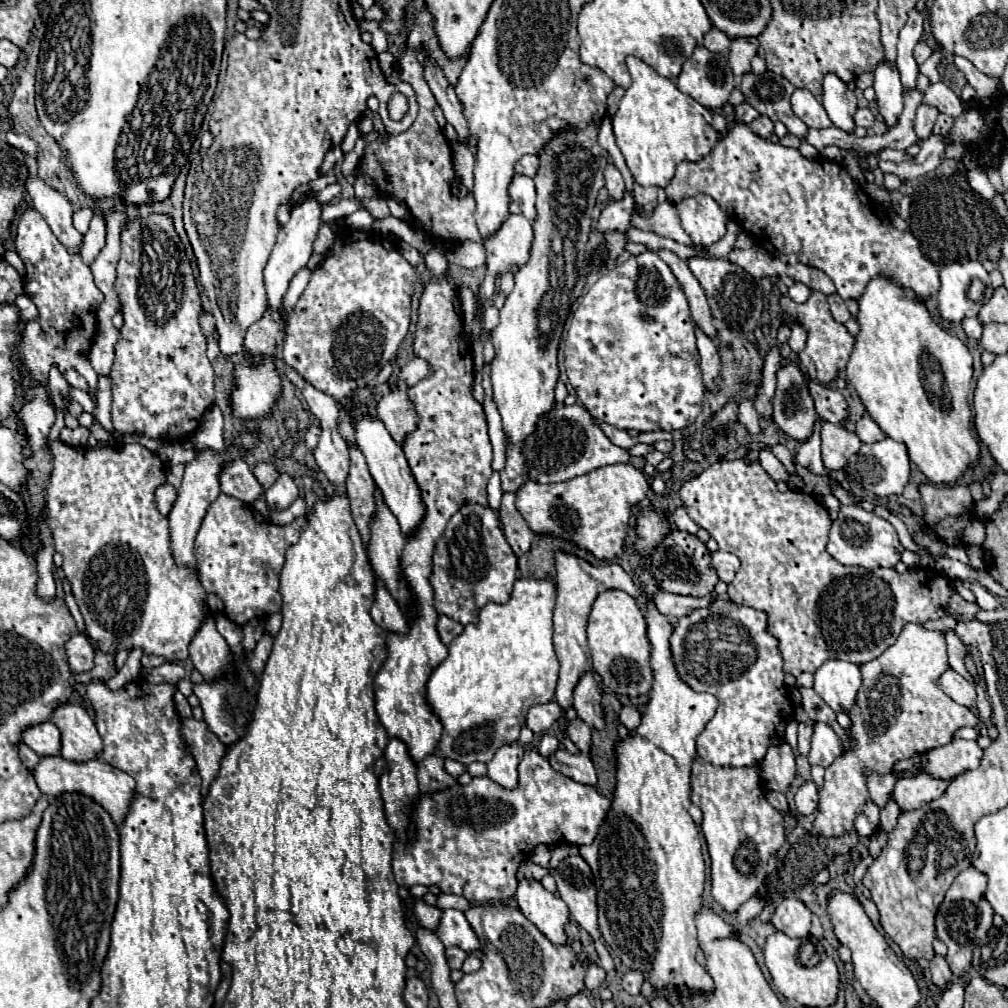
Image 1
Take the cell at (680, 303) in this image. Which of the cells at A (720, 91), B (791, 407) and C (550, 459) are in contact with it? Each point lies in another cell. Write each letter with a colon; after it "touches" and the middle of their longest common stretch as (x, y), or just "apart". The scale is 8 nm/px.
A: apart
B: apart
C: touches (584, 407)

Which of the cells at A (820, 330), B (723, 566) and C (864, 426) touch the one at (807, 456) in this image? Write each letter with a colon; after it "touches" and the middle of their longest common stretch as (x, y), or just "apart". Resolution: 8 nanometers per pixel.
A: apart
B: apart
C: apart

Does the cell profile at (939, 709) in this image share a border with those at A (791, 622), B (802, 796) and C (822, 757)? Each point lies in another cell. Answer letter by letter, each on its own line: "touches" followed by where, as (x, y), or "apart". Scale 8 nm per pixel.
A: touches (892, 644)
B: touches (818, 798)
C: touches (834, 760)

